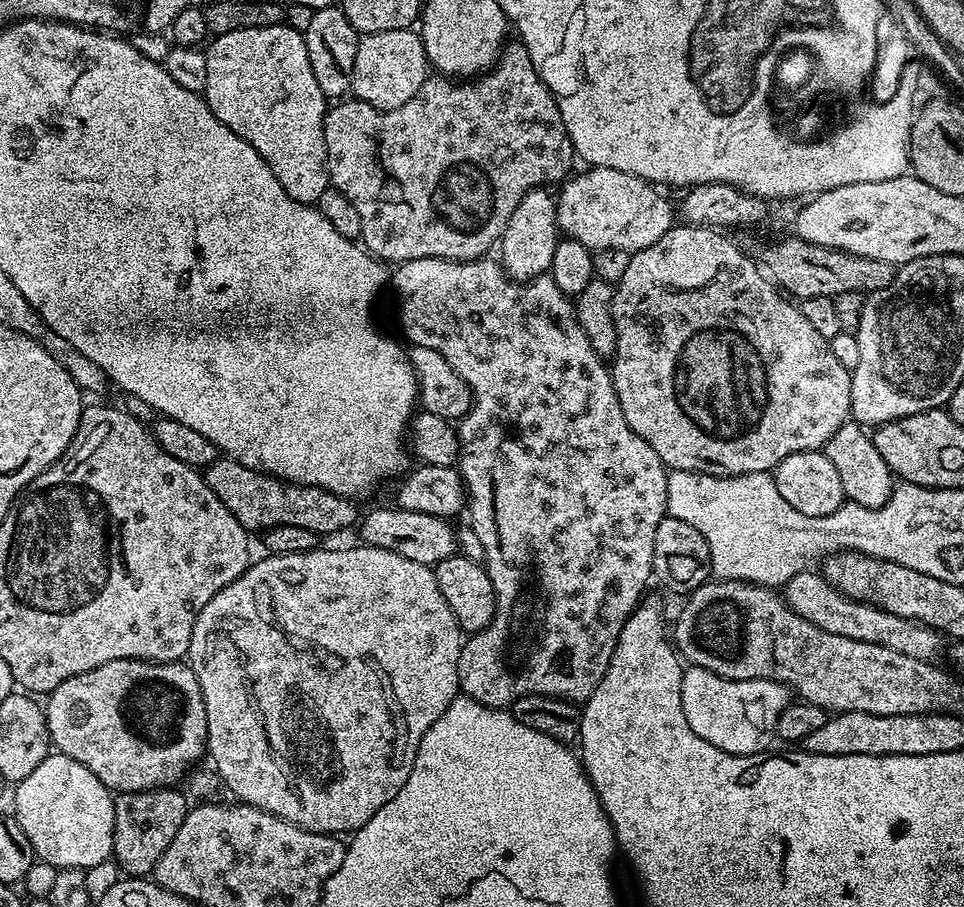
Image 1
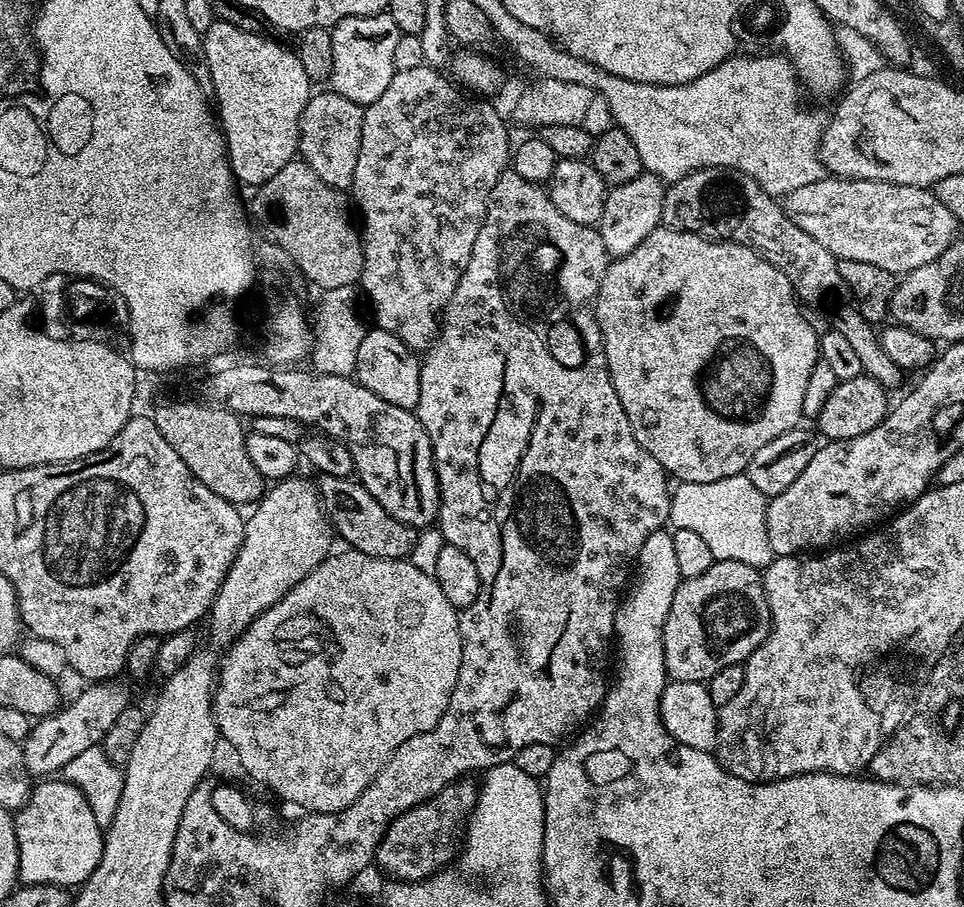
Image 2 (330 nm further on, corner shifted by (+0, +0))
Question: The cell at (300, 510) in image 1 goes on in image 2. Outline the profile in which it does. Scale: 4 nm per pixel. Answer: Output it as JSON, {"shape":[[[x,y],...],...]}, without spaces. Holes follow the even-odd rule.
{"shape":[[[321,475],[315,481],[320,503],[333,526],[335,535],[345,540],[349,549],[370,554],[374,558],[387,560],[403,560],[409,555],[408,551],[416,544],[417,529],[398,522],[366,491],[355,479]]]}

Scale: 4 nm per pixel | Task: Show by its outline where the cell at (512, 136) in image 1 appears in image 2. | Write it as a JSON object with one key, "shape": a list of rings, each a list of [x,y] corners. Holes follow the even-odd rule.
{"shape":[[[325,90],[309,95],[308,105],[300,115],[300,147],[299,155],[304,163],[330,186],[341,190],[350,184],[350,174],[358,162],[358,146],[362,142],[362,122],[364,108],[350,102],[350,98],[342,98],[342,94]]]}

